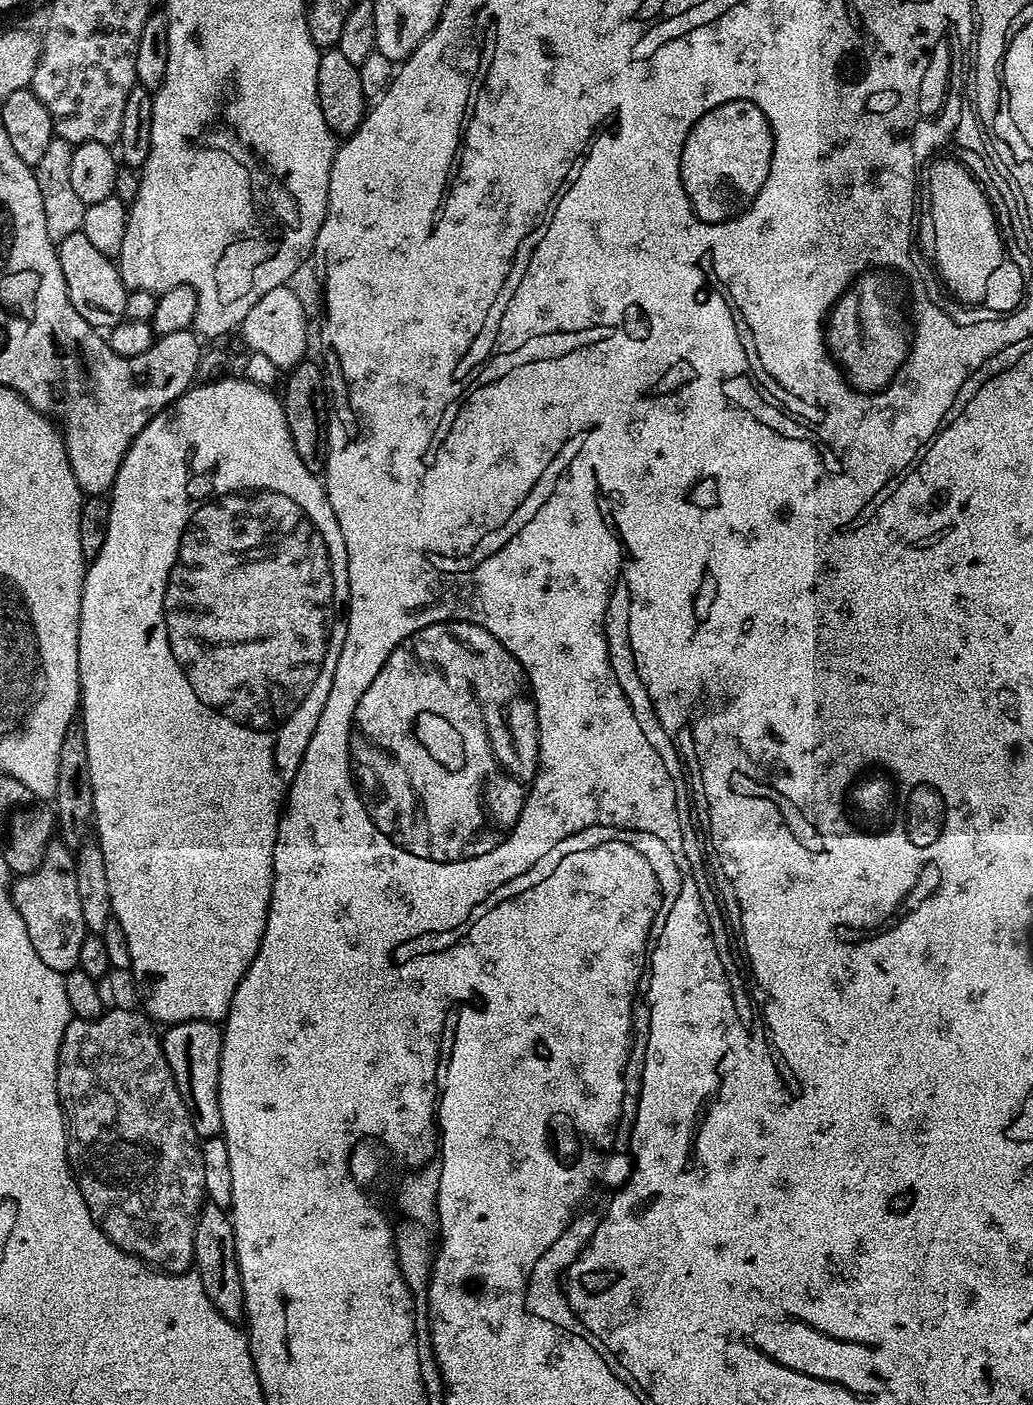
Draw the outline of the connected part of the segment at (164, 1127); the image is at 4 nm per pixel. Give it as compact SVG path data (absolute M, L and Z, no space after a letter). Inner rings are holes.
M113 1008L106 1010L96 1020L77 1020L73 1018L66 1026L66 1034L62 1034L62 1046L58 1050L58 1070L56 1071L56 1085L58 1086L58 1094L60 1095L60 1107L64 1109L64 1123L68 1126L68 1163L72 1165L72 1171L76 1177L76 1185L84 1184L82 1194L86 1198L86 1206L90 1210L90 1214L94 1218L94 1222L102 1229L102 1231L115 1242L124 1252L129 1252L131 1256L137 1256L139 1260L144 1261L145 1264L161 1271L161 1272L187 1272L193 1267L193 1256L195 1254L195 1224L196 1217L200 1213L200 1209L206 1203L203 1184L203 1156L201 1150L201 1137L196 1135L194 1126L192 1125L192 1116L188 1112L186 1102L182 1102L182 1094L178 1094L178 1086L174 1082L174 1074L170 1070L170 1066L166 1062L166 1054L164 1053L164 1046L158 1032L155 1032L153 1021L149 1019L143 1011L133 1010L130 1008ZM92 1128L116 1128L116 1132L92 1132ZM132 1188L136 1188L136 1196L140 1196L140 1204L144 1204L144 1208L140 1208L140 1216L136 1216L136 1220L132 1220L132 1216L116 1216L116 1212L120 1212L120 1208L116 1208L116 1204L120 1204L120 1196L124 1196L124 1192L132 1192Z

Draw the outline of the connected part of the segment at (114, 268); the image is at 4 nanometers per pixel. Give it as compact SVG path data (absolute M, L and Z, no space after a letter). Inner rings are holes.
M81 231L59 240L56 253L62 266L62 278L66 278L70 306L74 306L74 310L78 310L78 314L82 314L92 328L107 330L125 319L126 298L130 289L122 282L122 274L113 257L100 253Z

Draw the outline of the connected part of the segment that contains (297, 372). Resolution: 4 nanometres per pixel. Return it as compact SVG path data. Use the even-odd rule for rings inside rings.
M305 358L294 365L287 373L288 381L282 391L282 403L286 414L286 426L290 430L290 438L294 438L294 450L298 450L298 458L302 458L306 470L317 474L323 473L328 466L328 390L326 387L326 373L319 363L311 358Z

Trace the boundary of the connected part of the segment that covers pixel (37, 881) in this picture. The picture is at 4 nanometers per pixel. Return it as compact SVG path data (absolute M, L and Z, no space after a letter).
M53 842L48 845L38 870L19 877L12 886L12 901L18 914L22 914L22 922L26 922L26 934L30 934L34 950L38 950L38 958L42 958L50 970L61 974L71 972L79 965L82 942L86 935L75 864L73 849Z

